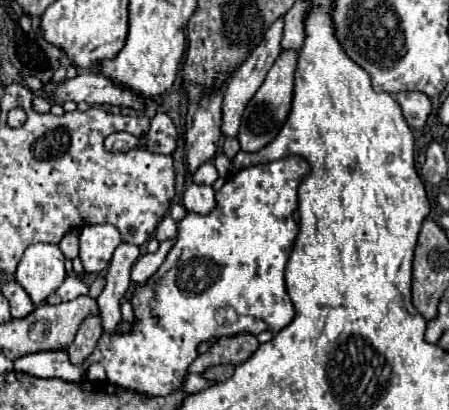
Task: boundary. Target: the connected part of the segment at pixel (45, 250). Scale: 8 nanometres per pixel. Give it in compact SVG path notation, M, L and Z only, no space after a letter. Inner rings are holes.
M52 244L28 246L16 270L16 282L28 292L36 306L42 304L48 294L64 282L64 278L64 254Z

